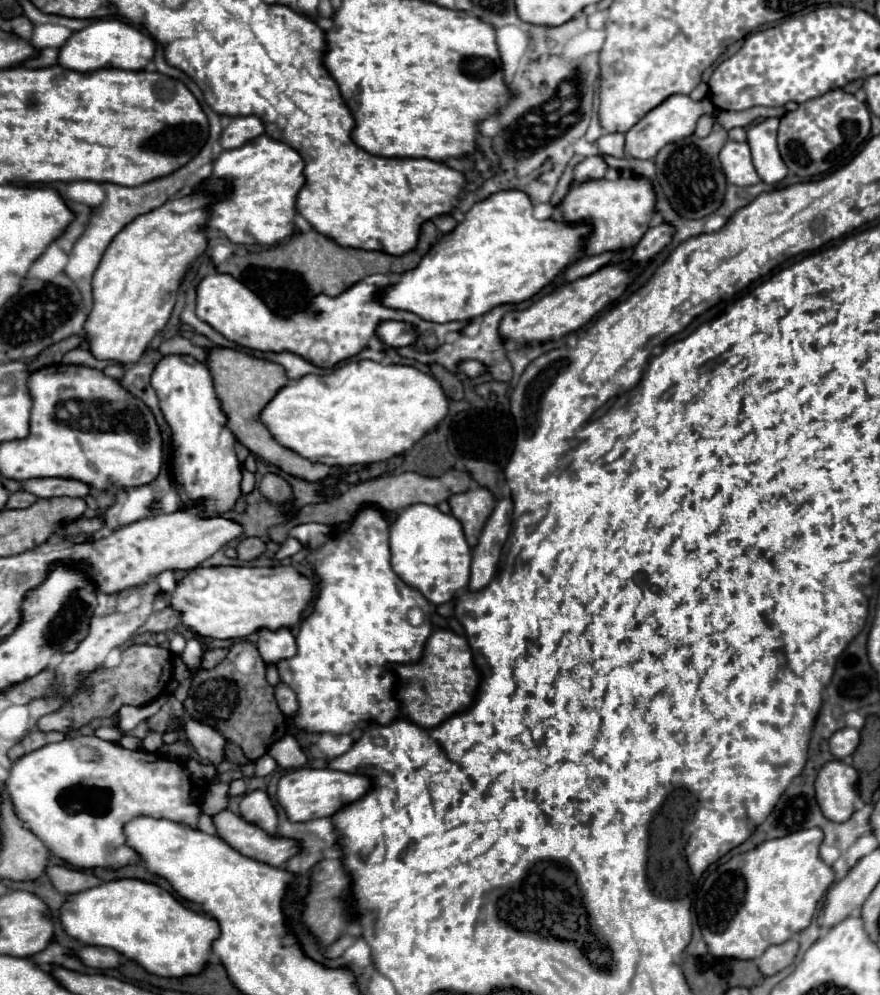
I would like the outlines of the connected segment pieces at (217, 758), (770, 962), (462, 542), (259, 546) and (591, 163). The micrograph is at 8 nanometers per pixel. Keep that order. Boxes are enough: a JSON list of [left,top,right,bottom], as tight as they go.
[[183,720,225,764],[757,940,799,976],[389,504,471,604],[237,538,265,562],[575,156,607,184]]

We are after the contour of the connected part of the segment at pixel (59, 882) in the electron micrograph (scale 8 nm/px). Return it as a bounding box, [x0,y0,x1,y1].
[47,866,101,894]

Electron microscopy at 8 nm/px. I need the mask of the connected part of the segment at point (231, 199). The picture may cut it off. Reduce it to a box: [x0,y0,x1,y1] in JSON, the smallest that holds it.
[209,134,305,246]

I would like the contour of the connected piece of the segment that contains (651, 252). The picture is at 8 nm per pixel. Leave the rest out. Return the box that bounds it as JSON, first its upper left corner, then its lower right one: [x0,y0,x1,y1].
[631,222,675,262]

